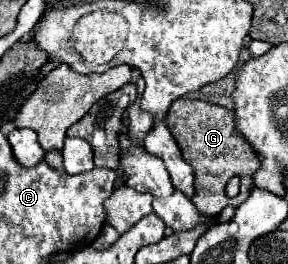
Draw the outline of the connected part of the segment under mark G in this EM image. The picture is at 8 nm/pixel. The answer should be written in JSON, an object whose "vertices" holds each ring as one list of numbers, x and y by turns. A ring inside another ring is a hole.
{"vertices":[[180,98,178,102,172,104,166,122,182,148,184,160,188,160,188,164,194,168,196,194,192,198,192,204,198,208,198,212,214,218,228,204,240,206,254,188,252,176,260,168,260,160,258,160,254,148,238,132,236,122,234,122,234,112,228,108,222,108,218,104,204,102,204,100],[234,176,240,178,240,194,236,198,228,198,224,188,226,188,228,180]]}

